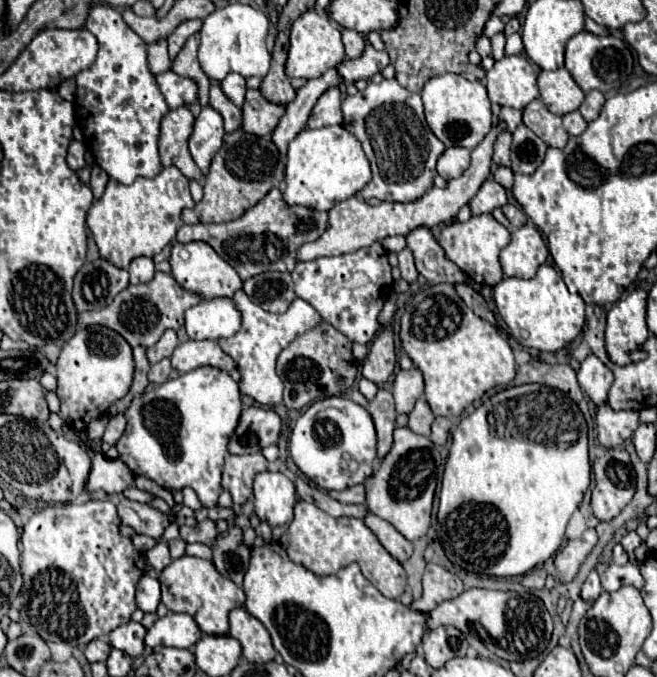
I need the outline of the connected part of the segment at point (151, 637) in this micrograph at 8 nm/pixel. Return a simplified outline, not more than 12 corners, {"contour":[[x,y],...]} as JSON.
{"contour":[[167,614],[145,644],[189,648],[201,638],[189,614]]}

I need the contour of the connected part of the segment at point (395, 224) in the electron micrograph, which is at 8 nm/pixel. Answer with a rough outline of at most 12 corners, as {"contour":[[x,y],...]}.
{"contour":[[493,126],[471,166],[407,204],[359,198],[329,210],[329,230],[299,260],[339,256],[453,220],[491,176]]}

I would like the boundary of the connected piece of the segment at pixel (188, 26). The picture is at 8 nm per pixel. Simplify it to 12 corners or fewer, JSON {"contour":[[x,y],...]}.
{"contour":[[185,20],[167,38],[175,58],[187,38],[201,30],[201,20]]}

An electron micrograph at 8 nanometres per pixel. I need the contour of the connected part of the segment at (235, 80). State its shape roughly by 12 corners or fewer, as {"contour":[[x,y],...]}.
{"contour":[[227,74],[221,80],[223,92],[239,108],[245,104],[245,78]]}

